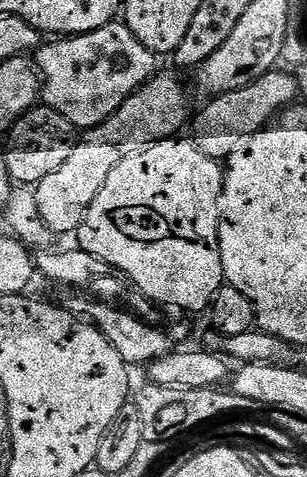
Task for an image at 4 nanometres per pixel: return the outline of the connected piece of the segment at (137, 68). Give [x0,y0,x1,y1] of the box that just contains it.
[35,20,158,132]

